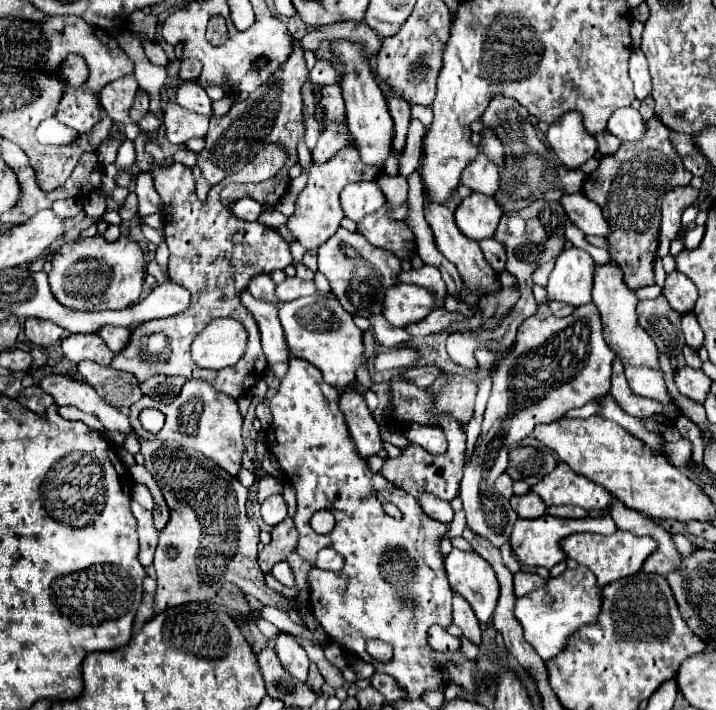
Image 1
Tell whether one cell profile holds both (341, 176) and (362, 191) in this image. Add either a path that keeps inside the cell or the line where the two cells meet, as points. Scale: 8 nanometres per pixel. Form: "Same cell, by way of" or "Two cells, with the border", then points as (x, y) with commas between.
Two cells, with the border (345, 217), (343, 208), (341, 208), (340, 199), (341, 192), (345, 189), (345, 186), (348, 186), (350, 183), (375, 181)

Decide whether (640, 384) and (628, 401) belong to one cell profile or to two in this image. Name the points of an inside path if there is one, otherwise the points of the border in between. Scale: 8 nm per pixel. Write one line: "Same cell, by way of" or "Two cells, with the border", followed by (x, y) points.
Two cells, with the border (616, 357), (621, 359), (627, 382), (635, 394), (643, 398), (650, 398), (658, 402), (658, 405), (673, 408), (679, 415)

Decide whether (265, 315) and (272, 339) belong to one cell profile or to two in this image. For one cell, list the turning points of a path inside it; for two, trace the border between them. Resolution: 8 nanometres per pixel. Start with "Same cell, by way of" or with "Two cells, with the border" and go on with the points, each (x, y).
Same cell, by way of (273, 327)

